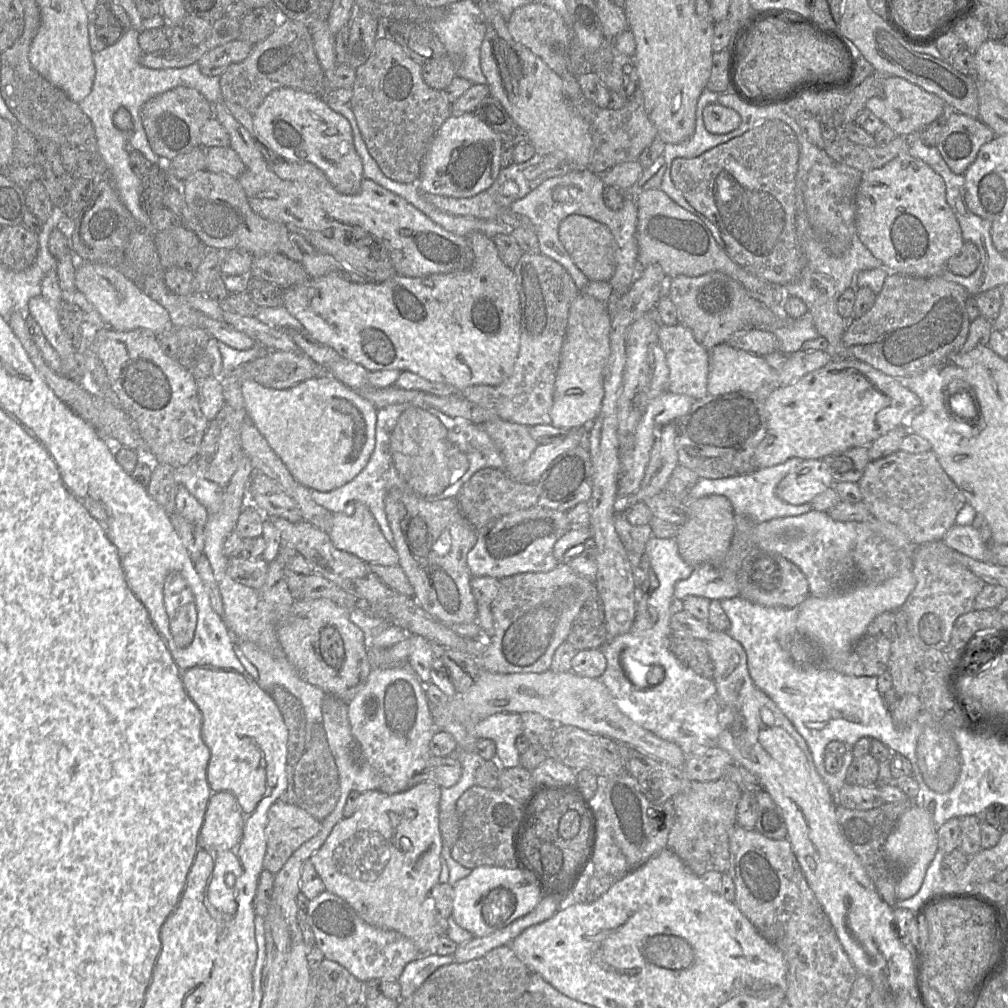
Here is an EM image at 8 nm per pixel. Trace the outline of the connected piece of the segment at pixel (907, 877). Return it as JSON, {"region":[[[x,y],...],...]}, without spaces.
{"region":[[[915,805],[904,812],[889,834],[884,851],[887,859],[902,869],[902,876],[896,887],[898,900],[914,896],[920,889],[926,871],[938,850],[937,826],[931,813],[921,805]]]}

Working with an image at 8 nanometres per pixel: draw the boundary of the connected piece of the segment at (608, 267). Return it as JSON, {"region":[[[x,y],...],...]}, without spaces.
{"region":[[[570,214],[559,224],[559,237],[578,268],[590,281],[609,281],[616,267],[617,244],[610,229],[590,217]]]}

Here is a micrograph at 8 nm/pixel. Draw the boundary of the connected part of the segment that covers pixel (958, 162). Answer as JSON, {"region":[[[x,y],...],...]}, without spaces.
{"region":[[[949,110],[937,148],[955,174],[963,174],[980,148],[994,139],[993,130],[979,118]]]}

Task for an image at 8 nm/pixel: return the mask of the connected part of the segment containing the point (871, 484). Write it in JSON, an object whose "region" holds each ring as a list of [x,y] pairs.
{"region":[[[898,450],[884,458],[870,462],[857,484],[862,493],[861,501],[867,506],[872,517],[894,524],[917,546],[941,541],[956,524],[957,514],[966,504],[965,496],[944,471],[931,450],[920,454]]]}

